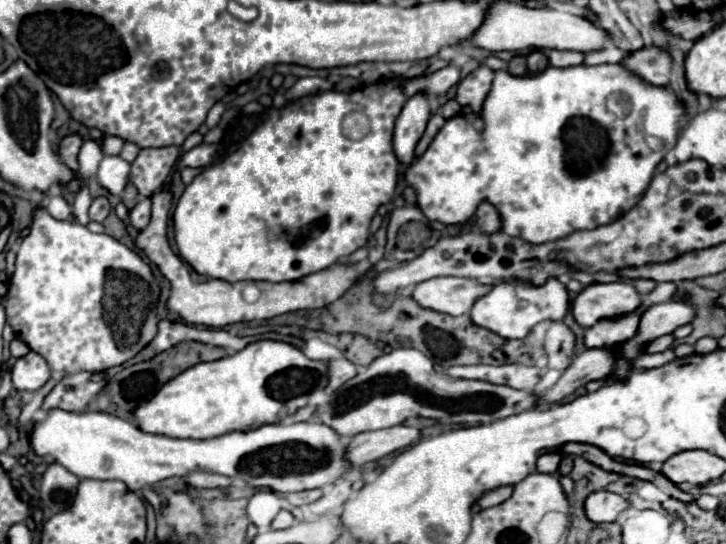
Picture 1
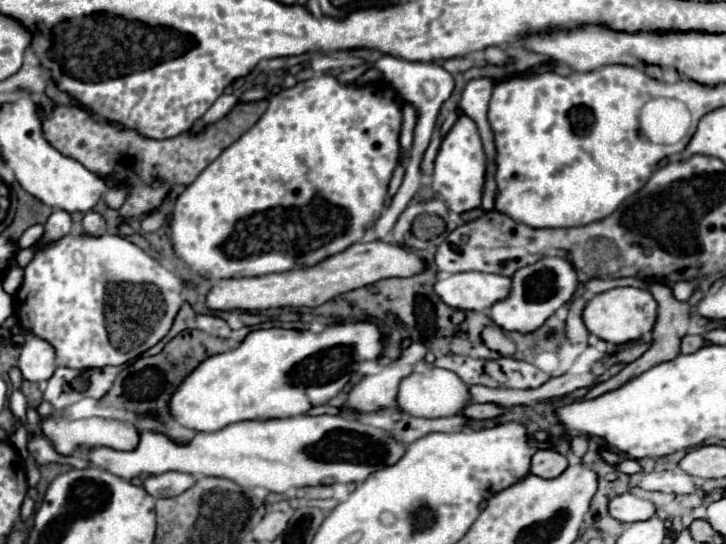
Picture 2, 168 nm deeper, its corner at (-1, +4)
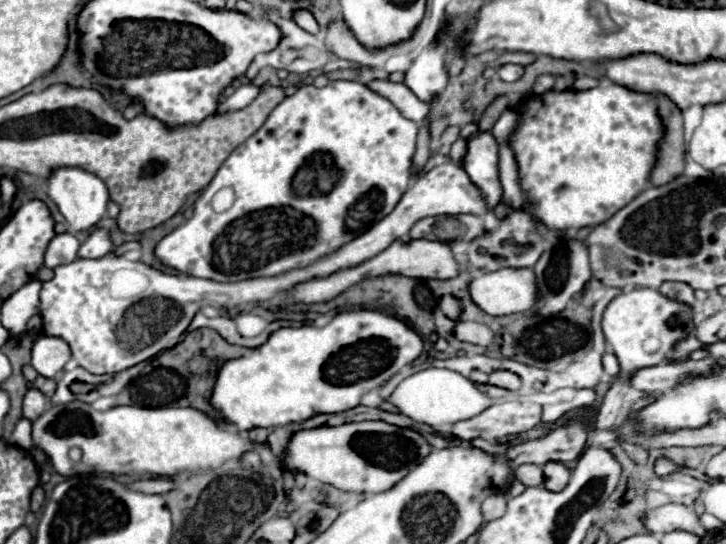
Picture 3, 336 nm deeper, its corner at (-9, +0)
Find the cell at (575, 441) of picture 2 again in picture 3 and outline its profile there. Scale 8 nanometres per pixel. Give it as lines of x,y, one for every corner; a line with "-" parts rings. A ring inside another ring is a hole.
635,288
627,294
619,294
609,302
609,306
603,312
603,322
601,322
603,334
607,344
613,348
619,364
621,364
621,374
609,388
597,420
595,420
595,430
615,430
621,422
615,422
621,416
621,398
629,390
629,378
635,374
639,368
645,366
655,366
665,360
665,356
671,352
673,344
685,336
689,336
695,330
693,322
693,310
689,306
665,298
659,290
653,288

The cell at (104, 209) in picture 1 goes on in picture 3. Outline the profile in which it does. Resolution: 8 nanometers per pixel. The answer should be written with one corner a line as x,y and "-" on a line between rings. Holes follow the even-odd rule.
97,228
89,234
89,238
79,248
79,258
101,258
113,250
113,242
109,230

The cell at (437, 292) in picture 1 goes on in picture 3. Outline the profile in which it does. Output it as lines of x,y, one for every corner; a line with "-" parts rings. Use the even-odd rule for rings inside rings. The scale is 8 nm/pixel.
501,268
499,272
489,272
479,278
473,278
469,282
469,296
483,312
487,312
491,316
509,316
509,314
517,314
517,312
527,312
537,302
535,274
531,268
521,268
521,270

